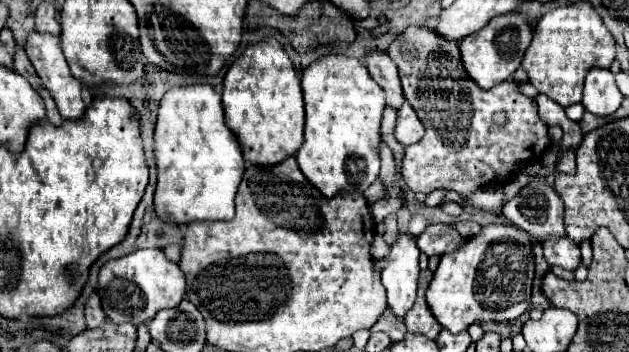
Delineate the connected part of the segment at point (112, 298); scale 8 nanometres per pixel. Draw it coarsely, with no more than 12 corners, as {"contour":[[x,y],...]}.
{"contour":[[162,250],[108,260],[98,296],[134,326],[174,308],[184,272]]}

